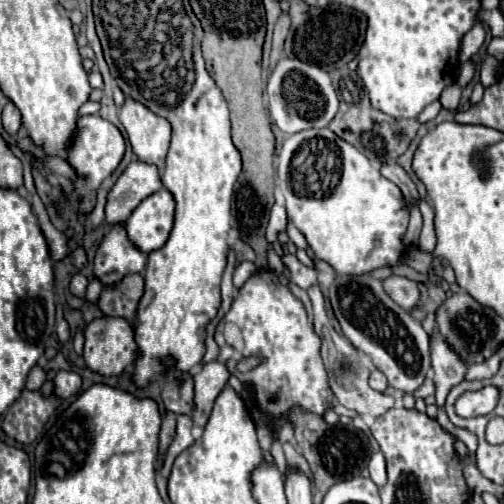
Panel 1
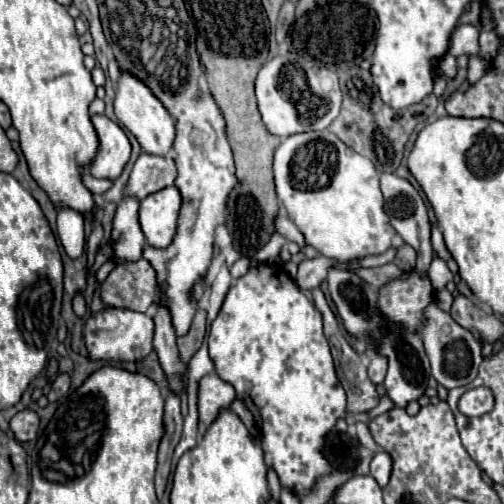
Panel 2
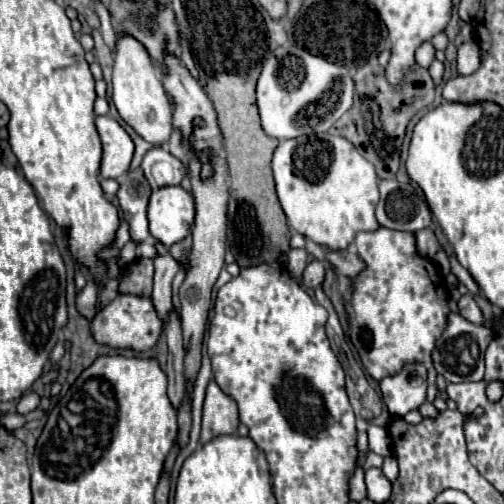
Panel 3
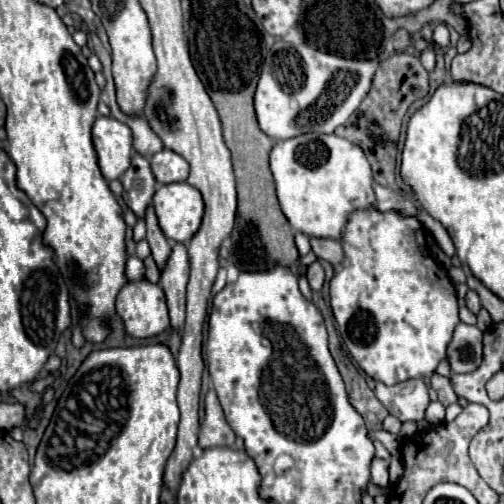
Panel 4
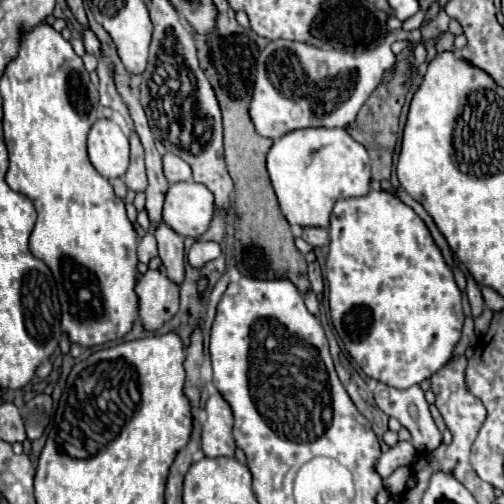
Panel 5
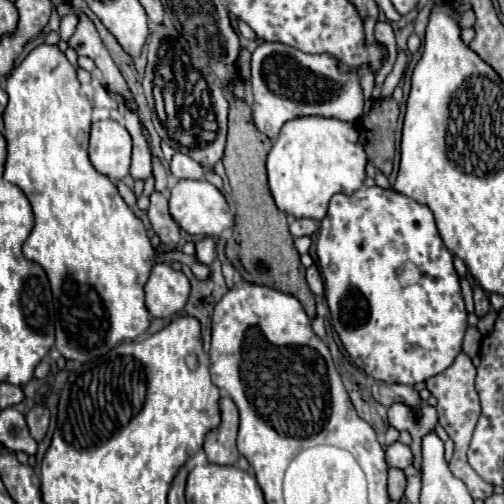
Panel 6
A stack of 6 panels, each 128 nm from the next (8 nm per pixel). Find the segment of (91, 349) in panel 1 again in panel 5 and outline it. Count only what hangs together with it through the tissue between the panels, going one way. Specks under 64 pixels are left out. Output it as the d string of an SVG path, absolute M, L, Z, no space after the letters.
M148 270L136 284L140 320L146 330L158 330L180 308L180 286L160 270Z

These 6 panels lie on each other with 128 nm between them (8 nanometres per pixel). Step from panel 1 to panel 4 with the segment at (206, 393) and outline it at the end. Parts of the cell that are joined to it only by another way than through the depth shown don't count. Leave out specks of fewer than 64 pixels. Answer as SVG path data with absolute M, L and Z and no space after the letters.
M210 390L206 394L204 406L206 406L206 418L200 426L198 446L204 448L204 450L206 448L216 448L216 446L222 446L222 448L234 446L236 436L234 436L232 428L226 422L226 414L224 414L214 390Z

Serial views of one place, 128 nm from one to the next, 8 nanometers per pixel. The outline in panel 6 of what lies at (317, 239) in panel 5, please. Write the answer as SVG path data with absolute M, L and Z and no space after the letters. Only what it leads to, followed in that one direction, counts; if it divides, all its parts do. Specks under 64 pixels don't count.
M294 218L290 222L292 236L312 236L316 232L316 224L310 218Z

